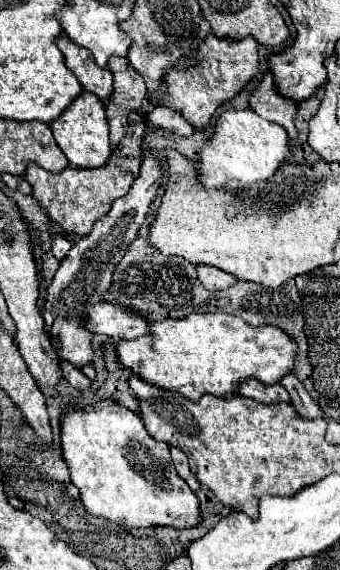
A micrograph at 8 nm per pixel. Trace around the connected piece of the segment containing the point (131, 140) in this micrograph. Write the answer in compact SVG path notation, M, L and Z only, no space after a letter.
M126 134L120 140L120 146L114 148L108 166L104 168L82 170L68 166L66 170L52 174L42 170L38 164L28 164L26 180L32 186L32 196L38 200L48 218L62 228L64 234L88 236L94 222L100 220L104 214L108 214L112 202L128 192L132 180L140 170L140 164L142 164L142 138L136 134Z

